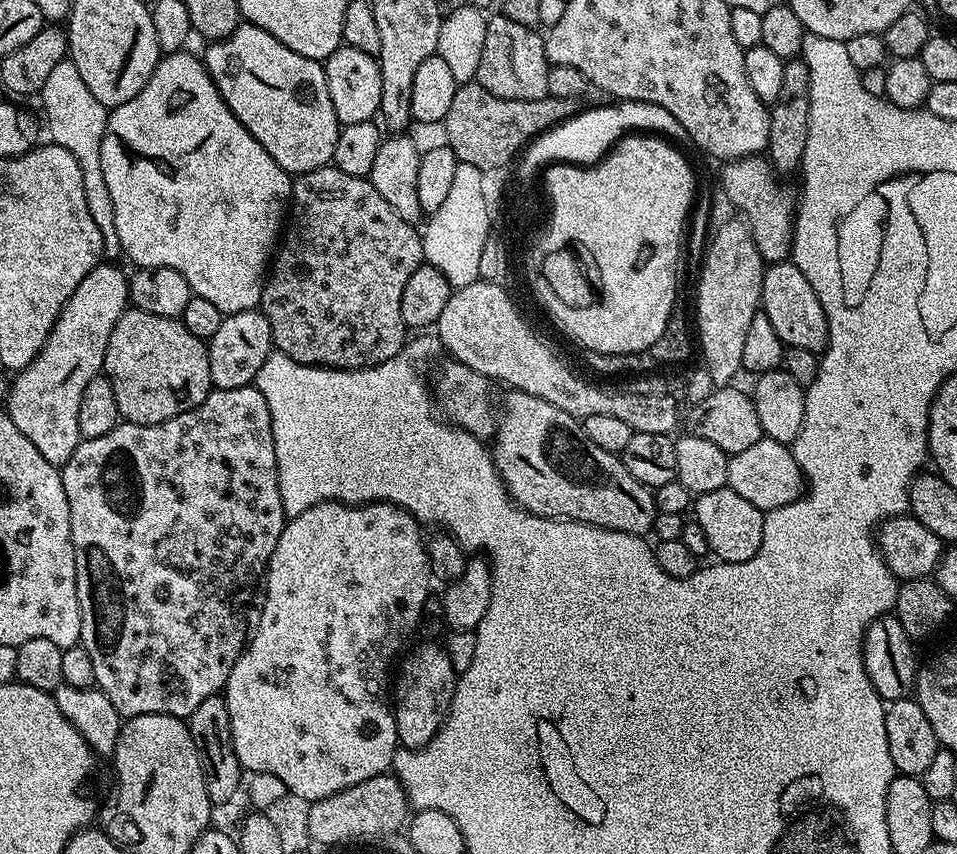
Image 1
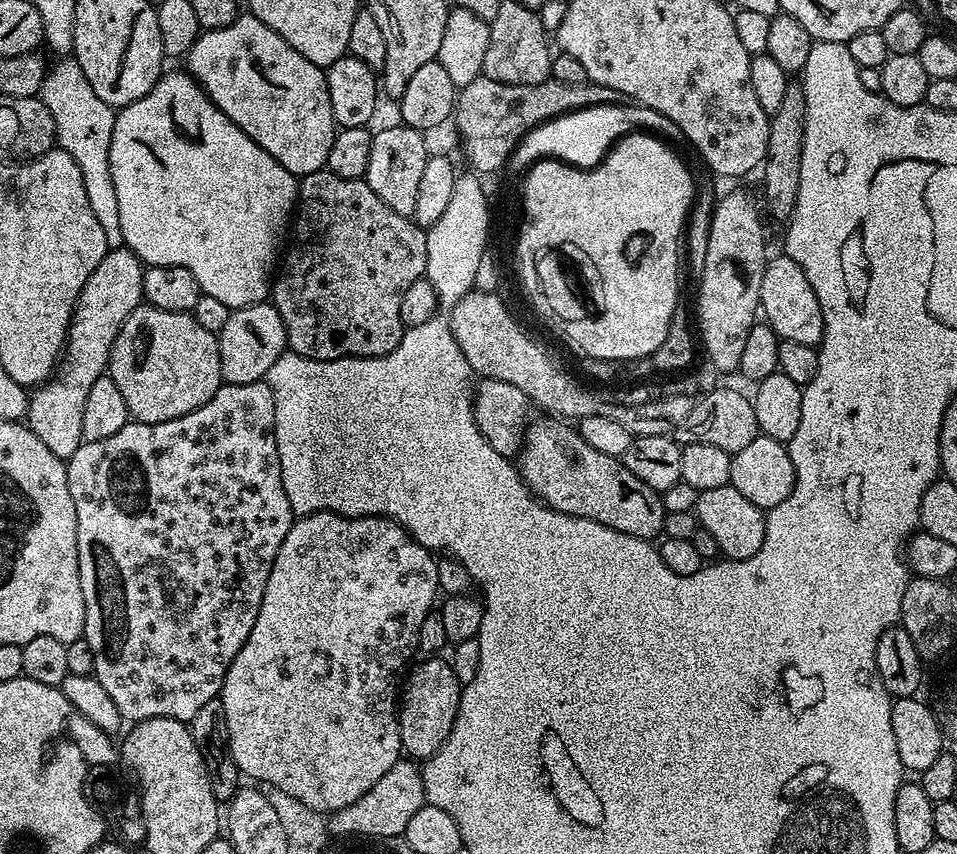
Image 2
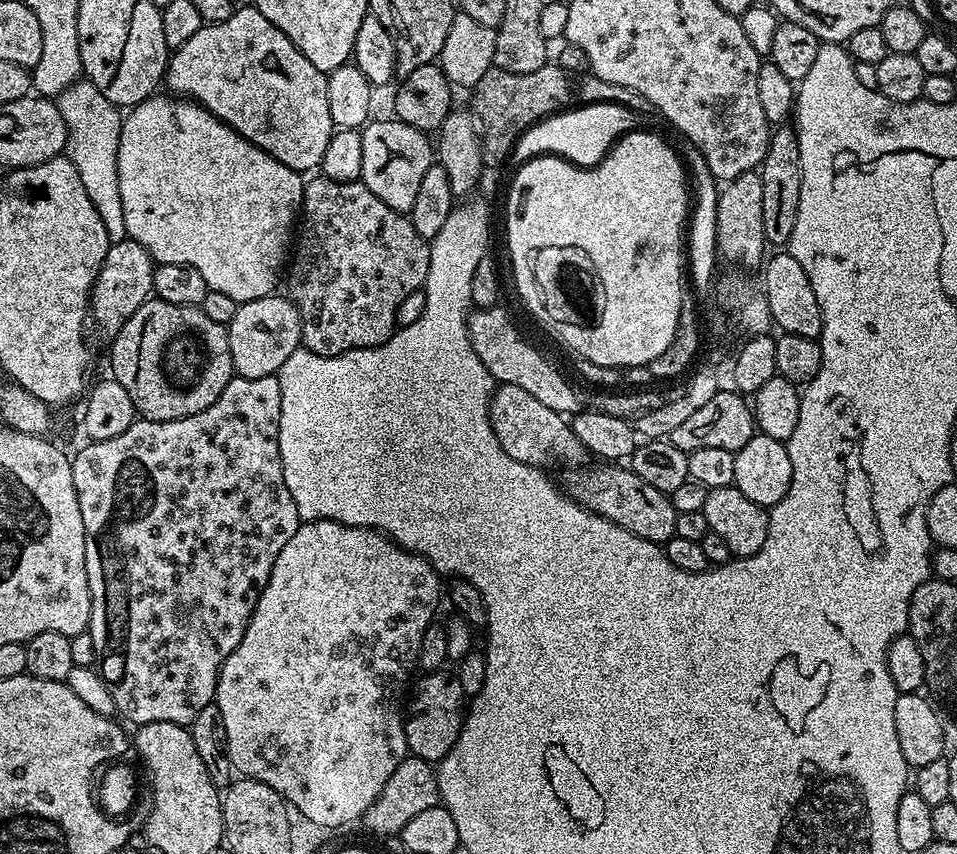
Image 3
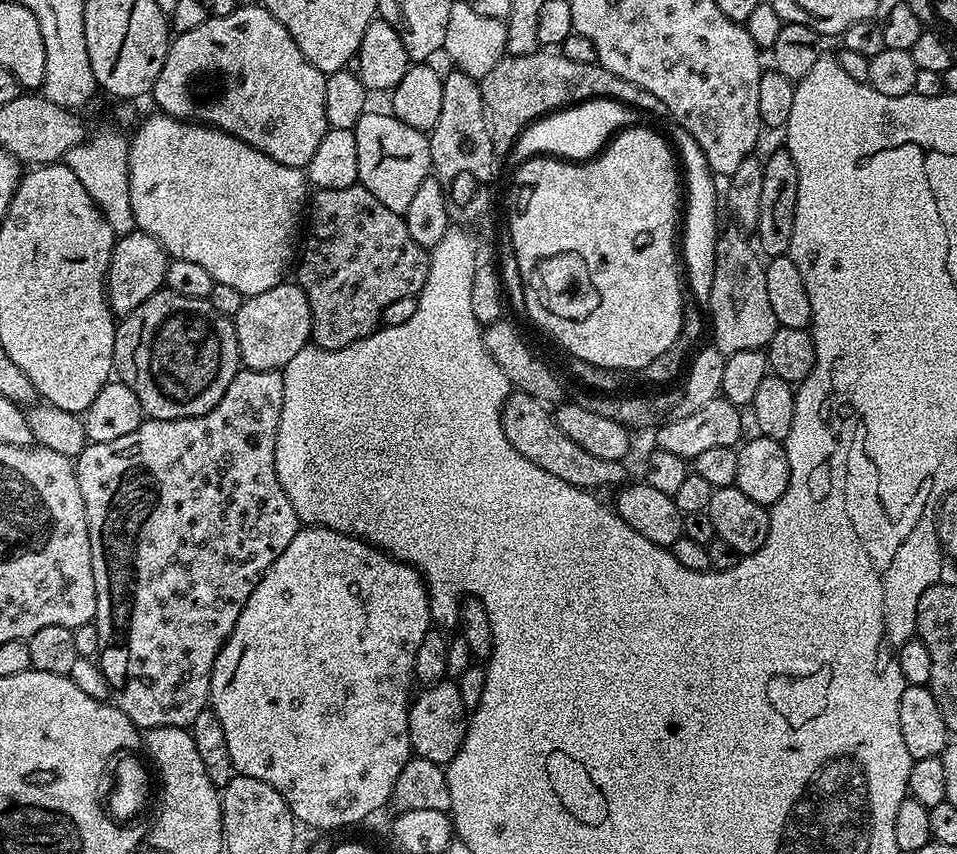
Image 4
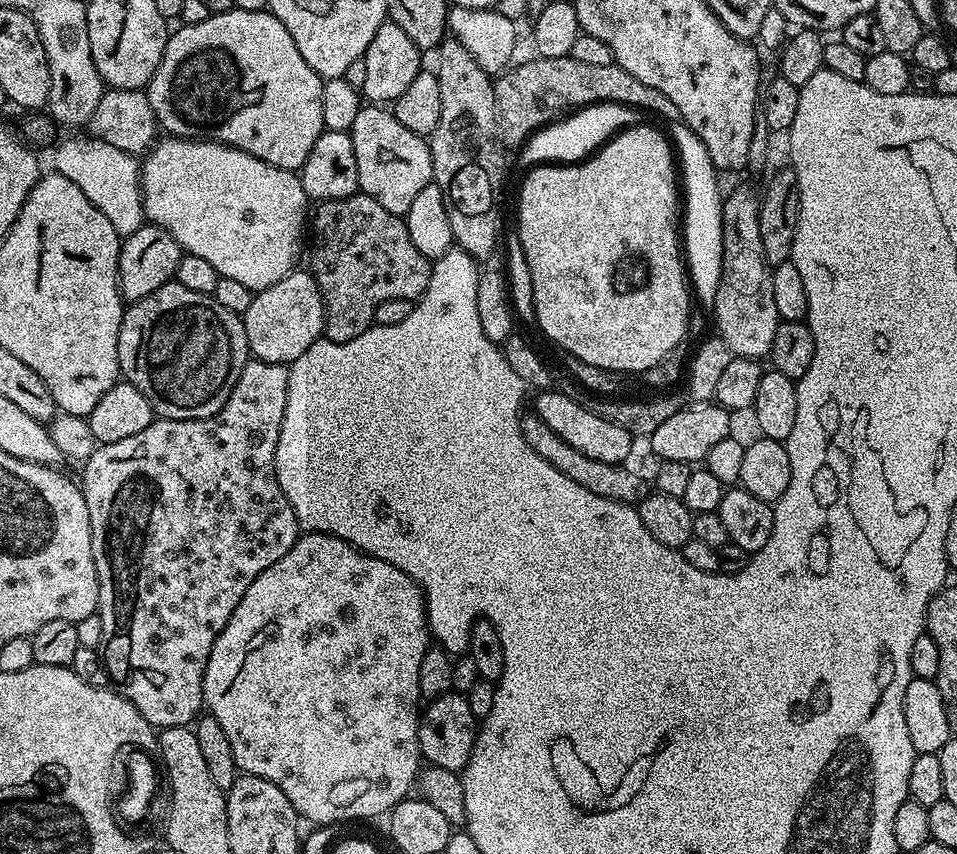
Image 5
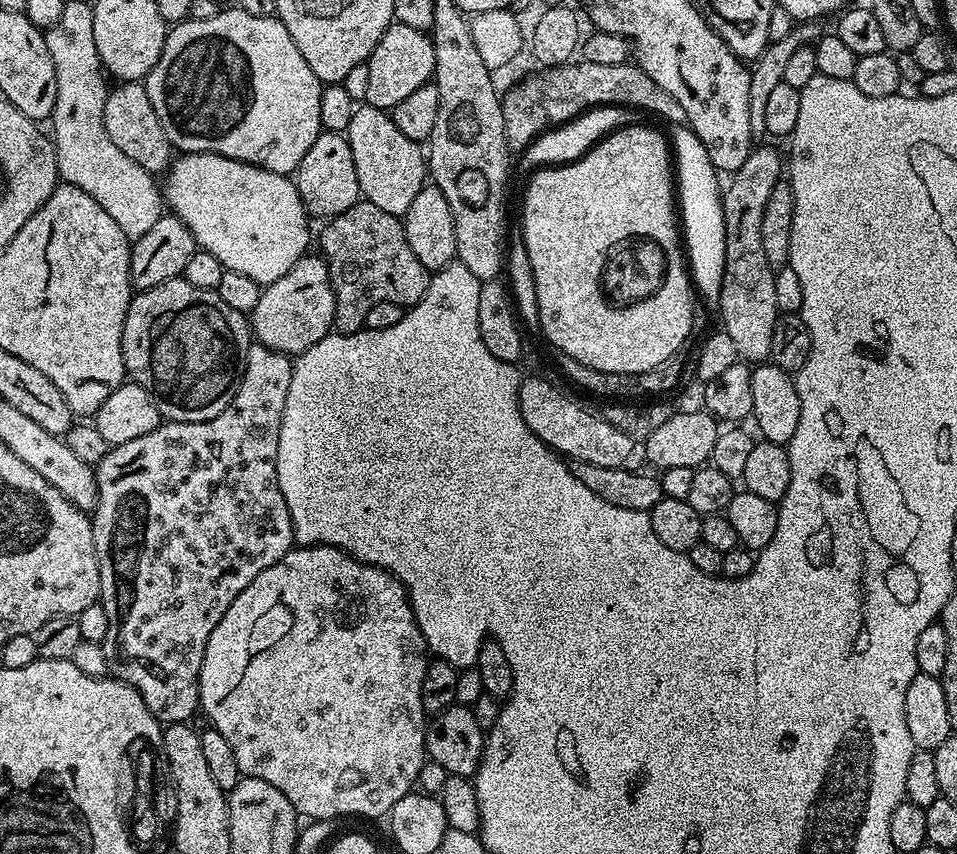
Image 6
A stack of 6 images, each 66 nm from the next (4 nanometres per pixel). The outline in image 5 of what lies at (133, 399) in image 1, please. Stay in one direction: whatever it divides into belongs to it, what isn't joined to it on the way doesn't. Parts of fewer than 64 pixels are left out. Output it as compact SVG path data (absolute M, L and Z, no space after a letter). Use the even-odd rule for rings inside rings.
M169 282L158 286L158 290L154 290L154 294L146 294L146 298L131 301L125 307L122 326L118 330L120 374L127 383L133 384L138 390L142 390L146 402L150 402L153 413L157 417L166 420L201 420L202 418L210 418L214 414L218 414L218 410L222 410L222 406L230 398L230 394L234 390L234 386L238 382L242 370L247 366L249 359L250 353L248 343L246 342L246 330L244 329L241 313L226 310L226 306L218 306L218 302L213 296L198 294L195 290L186 290L186 286Z

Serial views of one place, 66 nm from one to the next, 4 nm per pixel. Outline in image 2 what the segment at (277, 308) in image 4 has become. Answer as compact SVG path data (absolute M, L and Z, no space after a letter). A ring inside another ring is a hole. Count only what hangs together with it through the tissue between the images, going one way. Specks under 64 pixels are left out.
M270 302L233 310L218 335L218 354L222 366L220 379L226 384L249 384L264 380L270 366L274 366L274 362L278 362L288 348L286 326Z

